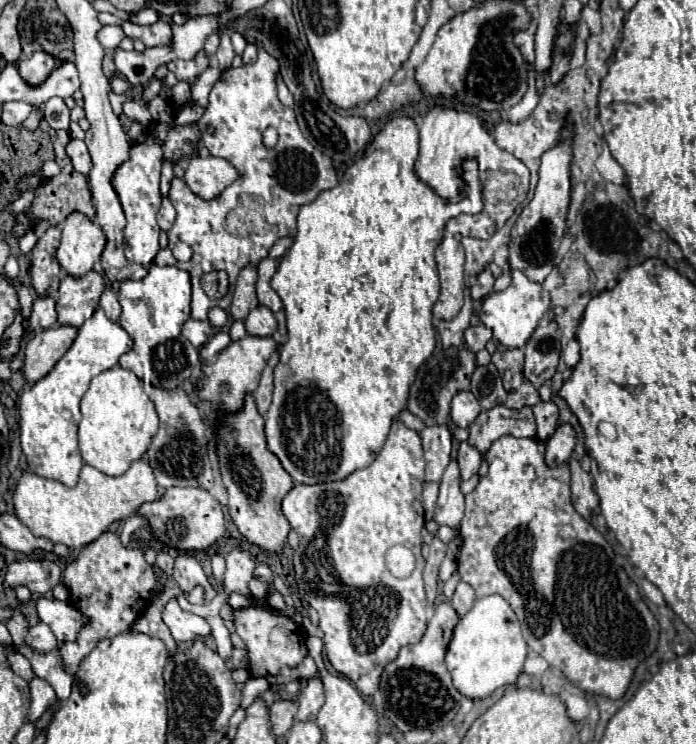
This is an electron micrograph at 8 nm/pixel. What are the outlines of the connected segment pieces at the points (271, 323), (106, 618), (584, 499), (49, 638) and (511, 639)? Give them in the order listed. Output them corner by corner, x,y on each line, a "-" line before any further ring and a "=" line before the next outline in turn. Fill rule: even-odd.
257,306
245,318
245,328
251,336
273,336
277,332
277,320
267,306
=
105,532
95,542
87,544
77,560
67,564
63,572
63,584
69,588
75,608
89,618
89,624
81,630
77,642
65,642
61,646
63,666
69,674
75,674
79,662
97,646
97,640
113,638
125,632
137,620
151,598
155,570
145,562
141,550
123,548
117,534
=
571,458
569,468
571,468
571,498
573,498
573,506
583,518
589,520
591,512
599,504
599,498
593,492
593,480
591,480
589,472
585,472
579,466
579,460
=
39,622
37,626
31,626
31,628
29,628
29,634
27,634
25,642
27,642
33,650
37,650
37,652
49,652
49,650
53,650
53,648
59,646
59,642
57,642
57,638
53,636
51,628
49,628
47,624
43,624
43,622
=
491,594
473,604
473,608
455,626
447,648
445,664
453,676
453,686
471,700
491,696
501,686
511,686
523,672
527,644
521,636
521,626
511,606
499,596

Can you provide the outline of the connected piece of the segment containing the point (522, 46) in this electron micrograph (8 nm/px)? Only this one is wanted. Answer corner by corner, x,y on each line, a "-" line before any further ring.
527,28
527,30
519,30
519,32
515,32
513,34
513,42
517,44
517,48
521,50
521,54
523,54
523,58
527,60
527,62
533,62
533,36
535,36
535,32
533,32
533,28

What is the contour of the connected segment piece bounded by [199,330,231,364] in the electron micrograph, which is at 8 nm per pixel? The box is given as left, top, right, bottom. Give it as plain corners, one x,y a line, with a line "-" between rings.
217,332
209,342
207,342
201,349
200,349
200,356
202,361
206,364
211,364
211,362
215,362
217,359
217,354
227,346
231,342
231,338
229,338
229,334
227,332

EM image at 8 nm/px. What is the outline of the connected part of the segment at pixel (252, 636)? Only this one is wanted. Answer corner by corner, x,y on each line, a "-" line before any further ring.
247,606
247,608
237,610
235,628
249,650
249,660
251,660
249,672
253,676
265,676
267,672
277,674
283,666
297,666
307,656
307,646
305,646
307,632
303,630
303,626
295,624
287,616
271,614
271,612
267,612
267,608

